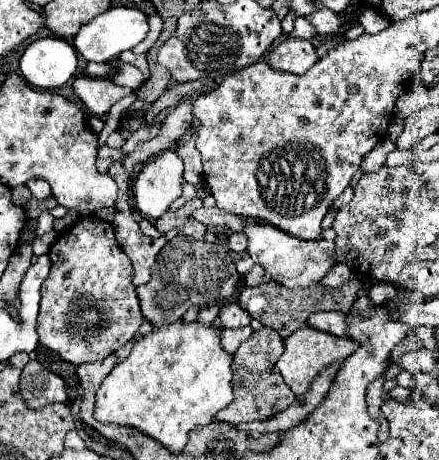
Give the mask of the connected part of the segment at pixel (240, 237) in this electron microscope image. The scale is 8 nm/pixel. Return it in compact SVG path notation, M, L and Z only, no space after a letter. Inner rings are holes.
M233 233L229 239L227 239L227 245L231 251L235 253L243 253L247 249L247 237L243 233Z

